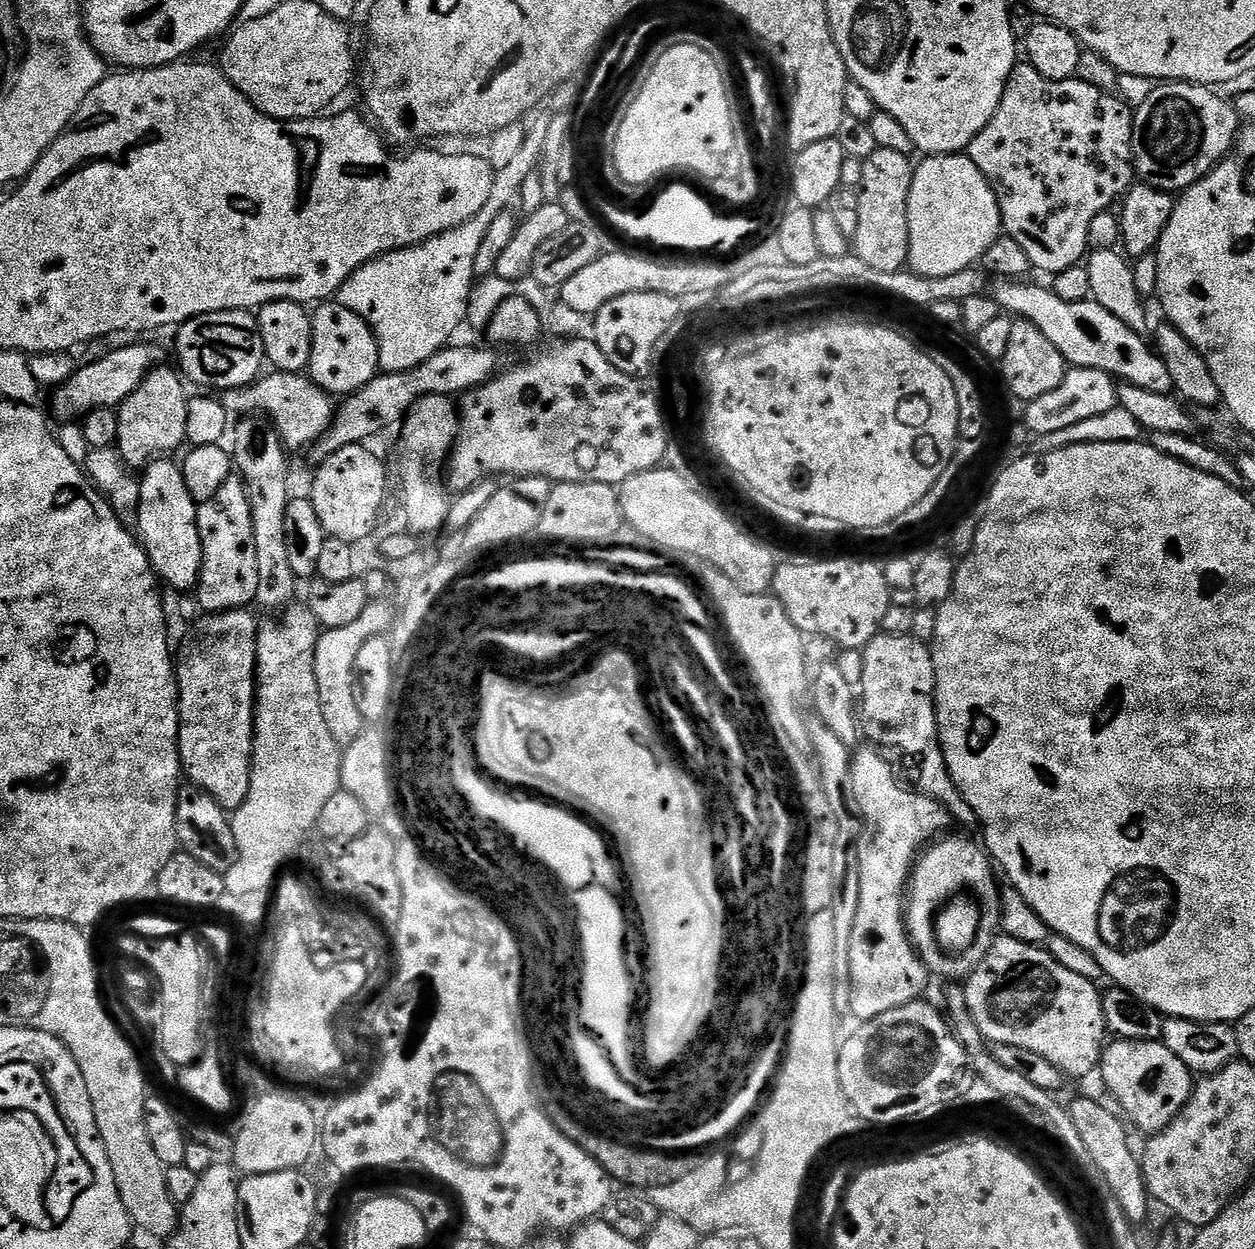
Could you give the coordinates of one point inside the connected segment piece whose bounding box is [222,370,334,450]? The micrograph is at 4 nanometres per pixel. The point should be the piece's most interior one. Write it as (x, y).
(300, 411)

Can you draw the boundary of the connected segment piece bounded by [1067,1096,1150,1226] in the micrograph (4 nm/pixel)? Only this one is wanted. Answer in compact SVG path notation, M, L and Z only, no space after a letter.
M1080 1096L1073 1104L1069 1103L1067 1109L1075 1126L1078 1126L1079 1135L1083 1139L1084 1145L1090 1150L1091 1157L1094 1158L1094 1162L1098 1164L1105 1181L1109 1184L1112 1196L1122 1206L1129 1222L1132 1225L1140 1226L1140 1223L1148 1216L1150 1197L1140 1169L1140 1156L1137 1149L1135 1152L1131 1142L1128 1141L1129 1129L1126 1124L1119 1121L1118 1118L1114 1118L1109 1111L1105 1111L1105 1107L1096 1098L1091 1100L1088 1096Z

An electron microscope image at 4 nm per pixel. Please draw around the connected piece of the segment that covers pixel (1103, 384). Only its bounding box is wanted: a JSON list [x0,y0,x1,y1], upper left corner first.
[1022,367,1118,437]

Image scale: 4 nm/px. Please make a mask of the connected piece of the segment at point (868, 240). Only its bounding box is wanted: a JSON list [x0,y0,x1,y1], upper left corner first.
[850,148,913,274]

